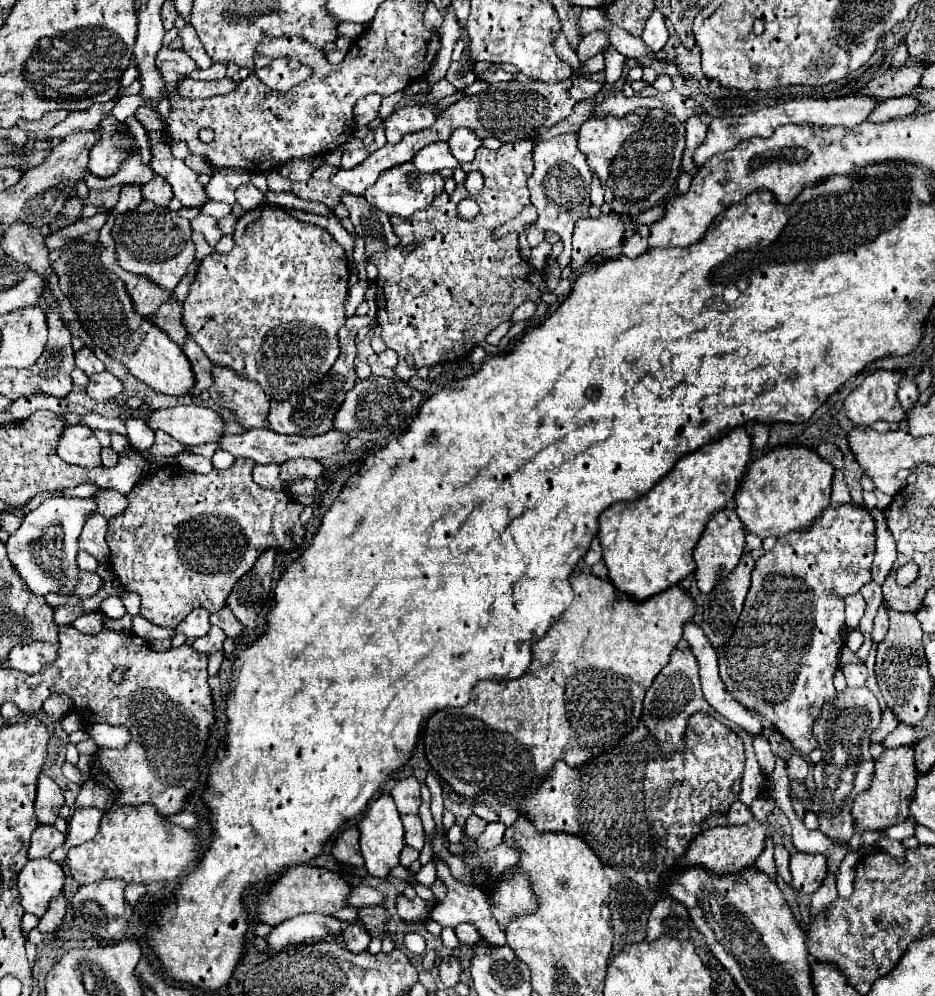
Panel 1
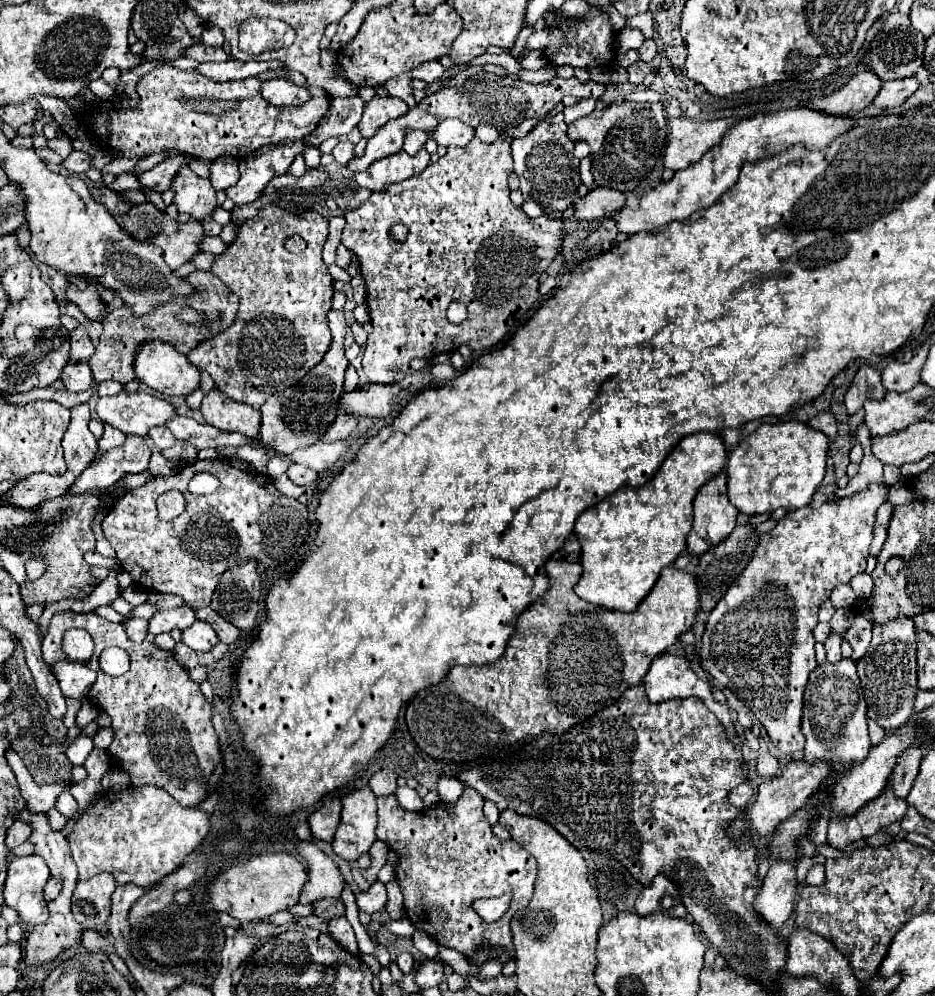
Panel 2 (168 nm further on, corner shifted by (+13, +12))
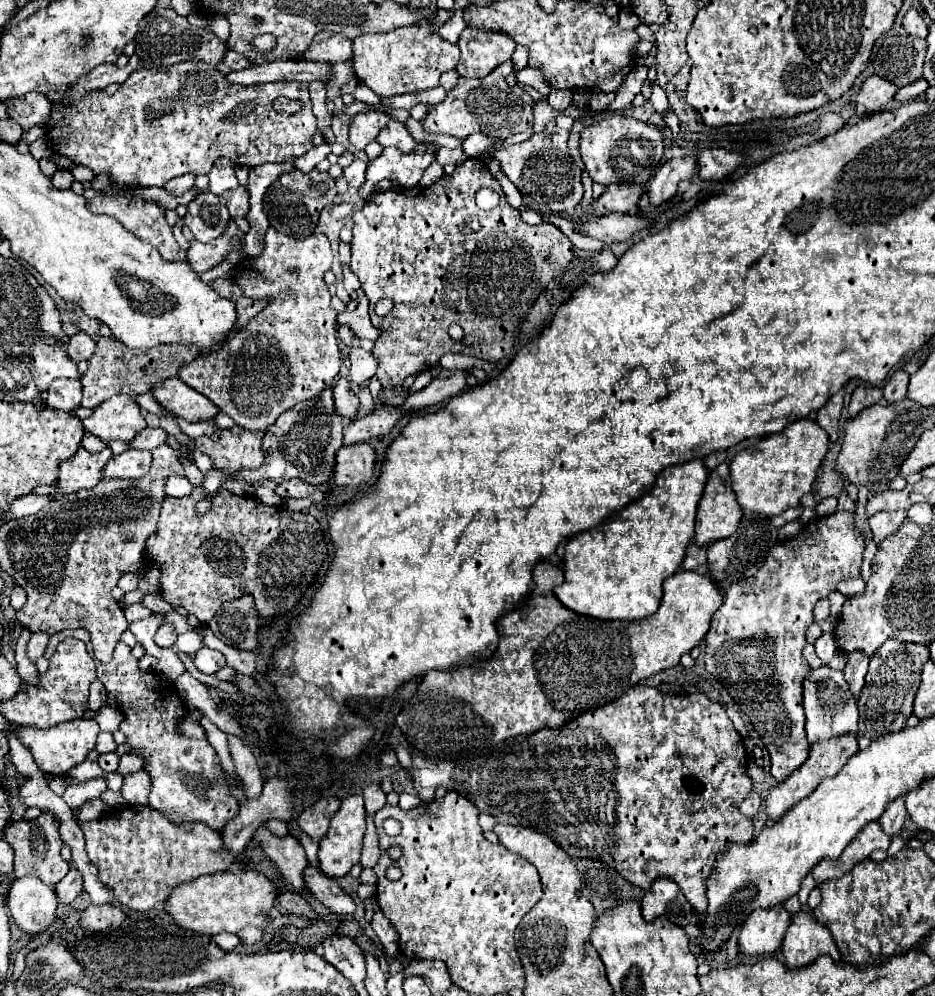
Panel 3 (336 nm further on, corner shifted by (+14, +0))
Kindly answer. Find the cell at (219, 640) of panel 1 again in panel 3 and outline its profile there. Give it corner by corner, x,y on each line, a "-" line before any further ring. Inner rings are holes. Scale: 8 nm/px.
208,646
196,652
196,668
204,674
216,674
220,668
226,666
226,658
224,654
220,654
218,650
210,650

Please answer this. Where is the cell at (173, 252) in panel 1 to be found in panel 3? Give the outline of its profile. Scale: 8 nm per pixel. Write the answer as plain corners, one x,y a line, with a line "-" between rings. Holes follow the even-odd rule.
220,236
208,244
200,244
200,242
192,240
190,250
188,250
188,262
190,262
192,270
202,274
202,272
218,266
220,262
224,262
228,258
228,254
232,250
236,250
238,246
240,246
240,236

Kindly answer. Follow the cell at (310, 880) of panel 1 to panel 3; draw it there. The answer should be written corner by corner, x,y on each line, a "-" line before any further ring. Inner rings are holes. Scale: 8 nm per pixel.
228,870
216,872
210,876
200,876
192,882
180,884
172,890
168,900
164,902
164,912
174,918
180,928
194,930
198,934
214,936
222,930
240,932
244,926
256,926
260,930
268,930
270,924
266,914
272,910
276,900
276,886
262,874
254,870

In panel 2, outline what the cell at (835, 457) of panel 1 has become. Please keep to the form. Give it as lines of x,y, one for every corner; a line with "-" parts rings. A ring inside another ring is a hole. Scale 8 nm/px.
819,412
815,418
809,420
809,428
823,432
829,440
835,438
837,434
837,424
835,424
835,416
831,412

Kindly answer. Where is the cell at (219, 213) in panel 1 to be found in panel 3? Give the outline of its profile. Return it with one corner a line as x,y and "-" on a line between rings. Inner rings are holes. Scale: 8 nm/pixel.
238,186
226,192
224,196
220,196
220,202
228,208
232,218
242,218
242,216
248,216
250,212
250,194
244,186

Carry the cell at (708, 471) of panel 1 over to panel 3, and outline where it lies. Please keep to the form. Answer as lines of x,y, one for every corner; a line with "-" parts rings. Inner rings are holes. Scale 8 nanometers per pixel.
702,460
686,462
684,466
668,466
658,474
656,486
646,496
624,508
624,516
612,516
598,528
572,536
564,550
564,582
554,588
554,596
568,610
598,620
642,620
652,616
660,608
662,582
678,572
686,556
686,546
694,538
696,508
702,498
706,478
708,470

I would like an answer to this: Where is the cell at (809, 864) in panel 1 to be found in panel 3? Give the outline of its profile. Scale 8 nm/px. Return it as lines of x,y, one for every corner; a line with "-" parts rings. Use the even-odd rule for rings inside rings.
780,906
776,910
754,910
742,924
738,950
748,956
772,954
780,948
790,926
790,914

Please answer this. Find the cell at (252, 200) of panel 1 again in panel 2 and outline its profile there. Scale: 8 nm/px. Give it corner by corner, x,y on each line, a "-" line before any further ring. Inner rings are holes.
221,156
211,166
211,184
215,190
225,190
239,182
239,164
235,158

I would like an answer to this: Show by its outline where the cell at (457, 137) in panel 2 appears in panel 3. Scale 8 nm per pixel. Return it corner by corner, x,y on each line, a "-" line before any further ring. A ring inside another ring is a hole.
472,134
472,136
468,136
468,138
464,140
462,150
464,150
468,156
476,158
476,156
480,156
482,152
486,152
486,150
488,150
492,144
496,144
496,142
500,142
500,140
488,138
488,136
484,136
484,134

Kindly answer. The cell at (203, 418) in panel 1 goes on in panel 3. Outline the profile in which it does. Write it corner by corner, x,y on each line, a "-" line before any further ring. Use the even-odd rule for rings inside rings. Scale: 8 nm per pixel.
124,396
104,400
94,408
92,416
84,418
84,430
100,438
104,444
110,444
112,440
130,442
144,428
146,422
138,404
134,398

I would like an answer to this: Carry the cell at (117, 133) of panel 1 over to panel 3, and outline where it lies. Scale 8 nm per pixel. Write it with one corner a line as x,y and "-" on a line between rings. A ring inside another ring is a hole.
58,170
54,176
52,176
52,184
58,188
58,190
68,190
72,186
74,178
68,170

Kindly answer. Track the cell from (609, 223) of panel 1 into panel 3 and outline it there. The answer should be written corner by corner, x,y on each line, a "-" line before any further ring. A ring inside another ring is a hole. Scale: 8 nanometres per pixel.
610,184
606,188
606,192
594,200
594,210
598,216
610,214
610,212
620,212
620,214
628,214
632,210
636,210
638,200
642,198
646,190
642,186
626,186
626,184

